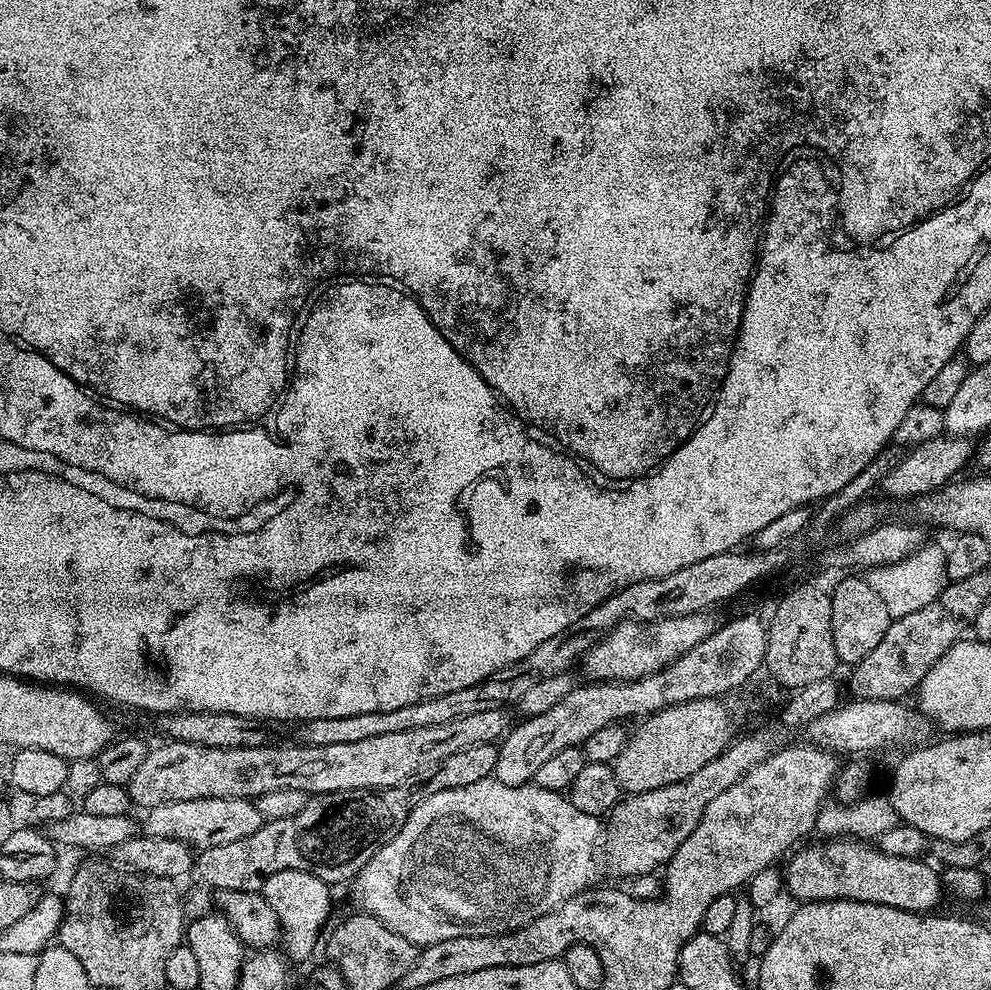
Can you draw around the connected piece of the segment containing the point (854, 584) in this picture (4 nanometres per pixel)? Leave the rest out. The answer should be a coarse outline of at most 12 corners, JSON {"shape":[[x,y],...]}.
{"shape":[[871,579],[831,589],[836,659],[854,666],[893,617]]}

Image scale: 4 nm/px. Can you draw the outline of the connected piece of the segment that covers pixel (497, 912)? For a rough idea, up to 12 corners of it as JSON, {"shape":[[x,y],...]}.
{"shape":[[494,778],[428,792],[351,881],[417,946],[589,887],[602,824]]}

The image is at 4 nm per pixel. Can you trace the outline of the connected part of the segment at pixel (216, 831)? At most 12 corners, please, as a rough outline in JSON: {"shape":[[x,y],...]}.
{"shape":[[194,798],[147,809],[147,835],[193,850],[250,838],[252,800]]}

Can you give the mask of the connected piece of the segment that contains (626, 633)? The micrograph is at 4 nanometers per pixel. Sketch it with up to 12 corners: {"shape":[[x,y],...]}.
{"shape":[[708,612],[621,622],[582,657],[592,682],[641,680],[715,632]]}

